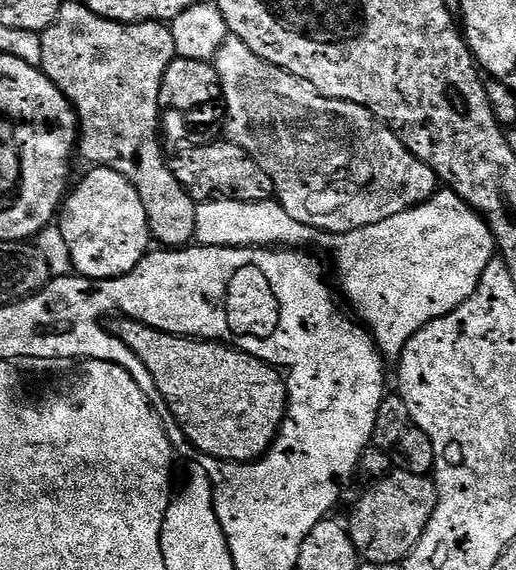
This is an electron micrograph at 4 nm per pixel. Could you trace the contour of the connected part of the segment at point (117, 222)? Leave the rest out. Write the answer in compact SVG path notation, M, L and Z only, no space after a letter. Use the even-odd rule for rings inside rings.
M93 166L81 183L68 191L59 210L61 238L78 275L107 280L122 278L145 259L151 250L147 212L139 192L119 172L106 166Z

